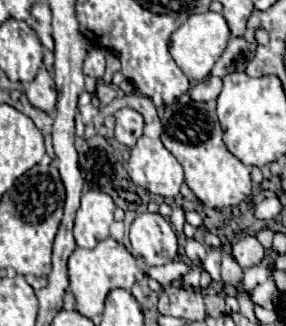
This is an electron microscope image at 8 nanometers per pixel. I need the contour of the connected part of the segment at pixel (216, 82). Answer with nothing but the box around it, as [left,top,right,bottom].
[192,77,222,101]

